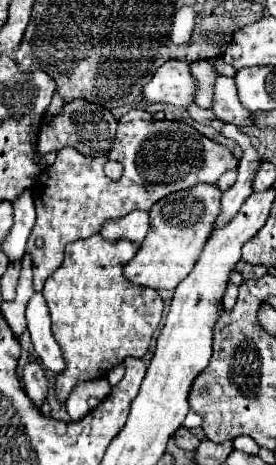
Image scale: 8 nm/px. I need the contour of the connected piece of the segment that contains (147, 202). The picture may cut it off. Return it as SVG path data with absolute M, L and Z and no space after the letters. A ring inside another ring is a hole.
M130 110L118 120L116 140L106 156L90 158L72 148L58 150L56 162L42 170L32 188L38 216L26 250L32 254L34 290L42 292L46 278L62 264L66 244L98 234L104 220L116 220L132 210L150 210L160 198L200 182L214 184L232 168L236 168L236 158L226 146L202 136L184 122L156 120L144 110ZM108 160L118 160L124 166L120 180L110 180L104 174ZM36 238L44 240L42 248L34 246Z

